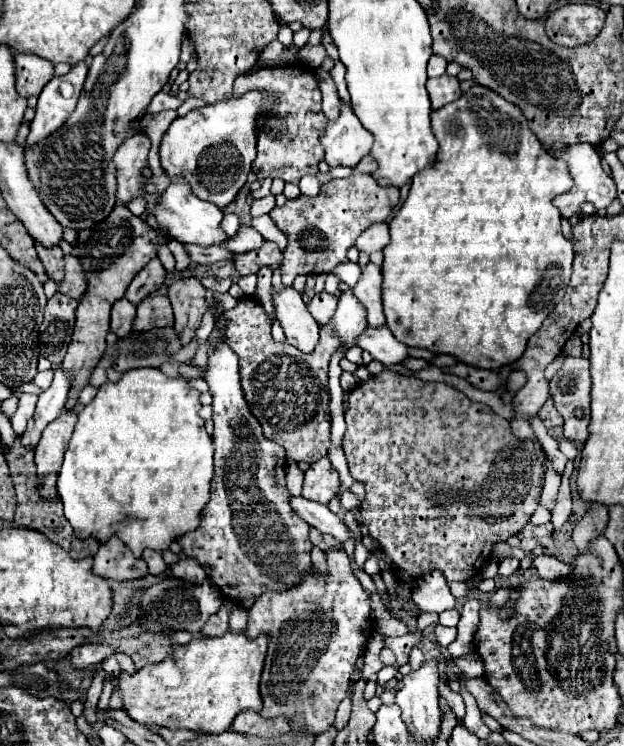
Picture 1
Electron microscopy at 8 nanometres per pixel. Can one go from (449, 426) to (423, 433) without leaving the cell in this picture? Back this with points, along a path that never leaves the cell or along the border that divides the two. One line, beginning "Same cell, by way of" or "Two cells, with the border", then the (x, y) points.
Same cell, by way of (437, 433)

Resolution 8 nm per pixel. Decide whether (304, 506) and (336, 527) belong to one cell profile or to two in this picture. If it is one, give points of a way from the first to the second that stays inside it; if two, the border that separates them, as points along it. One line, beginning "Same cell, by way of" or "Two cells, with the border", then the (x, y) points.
Same cell, by way of (323, 516)

